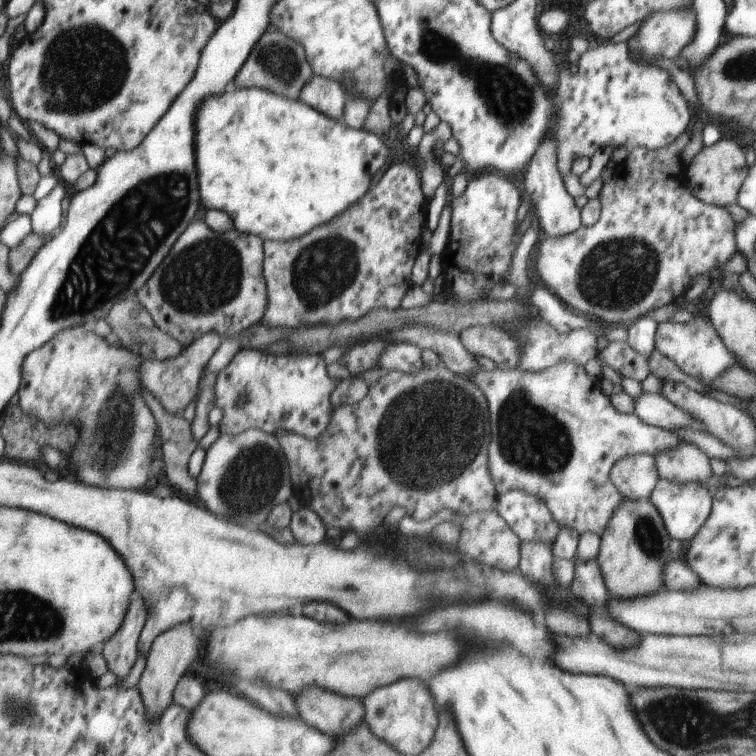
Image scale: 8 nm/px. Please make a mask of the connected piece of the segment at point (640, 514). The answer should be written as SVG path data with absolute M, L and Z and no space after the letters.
M624 499L601 536L597 556L600 572L612 598L638 598L664 590L664 564L673 559L671 534L666 534L659 509L650 499Z

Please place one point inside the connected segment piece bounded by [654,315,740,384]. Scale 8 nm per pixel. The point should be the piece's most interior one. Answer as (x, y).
(695, 347)

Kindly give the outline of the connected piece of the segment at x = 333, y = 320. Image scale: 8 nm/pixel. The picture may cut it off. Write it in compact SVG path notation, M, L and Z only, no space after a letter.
M394 162L384 176L371 188L367 195L364 195L358 203L351 205L348 212L342 212L340 216L336 216L334 220L330 220L326 224L322 224L318 228L314 228L312 232L296 240L287 240L286 242L274 242L273 240L263 241L263 275L266 277L268 306L264 312L263 319L267 326L286 326L286 328L312 328L316 324L326 324L326 326L336 326L344 320L358 320L371 311L378 308L383 310L396 310L400 308L400 302L406 294L406 288L412 284L410 276L412 276L412 266L416 256L420 254L420 236L422 236L422 228L426 224L426 216L429 216L428 206L426 206L426 196L424 196L423 186L420 186L420 176L418 170L414 166L410 166L410 162Z

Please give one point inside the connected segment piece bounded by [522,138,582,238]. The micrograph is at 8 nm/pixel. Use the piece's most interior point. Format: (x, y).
(558, 215)

